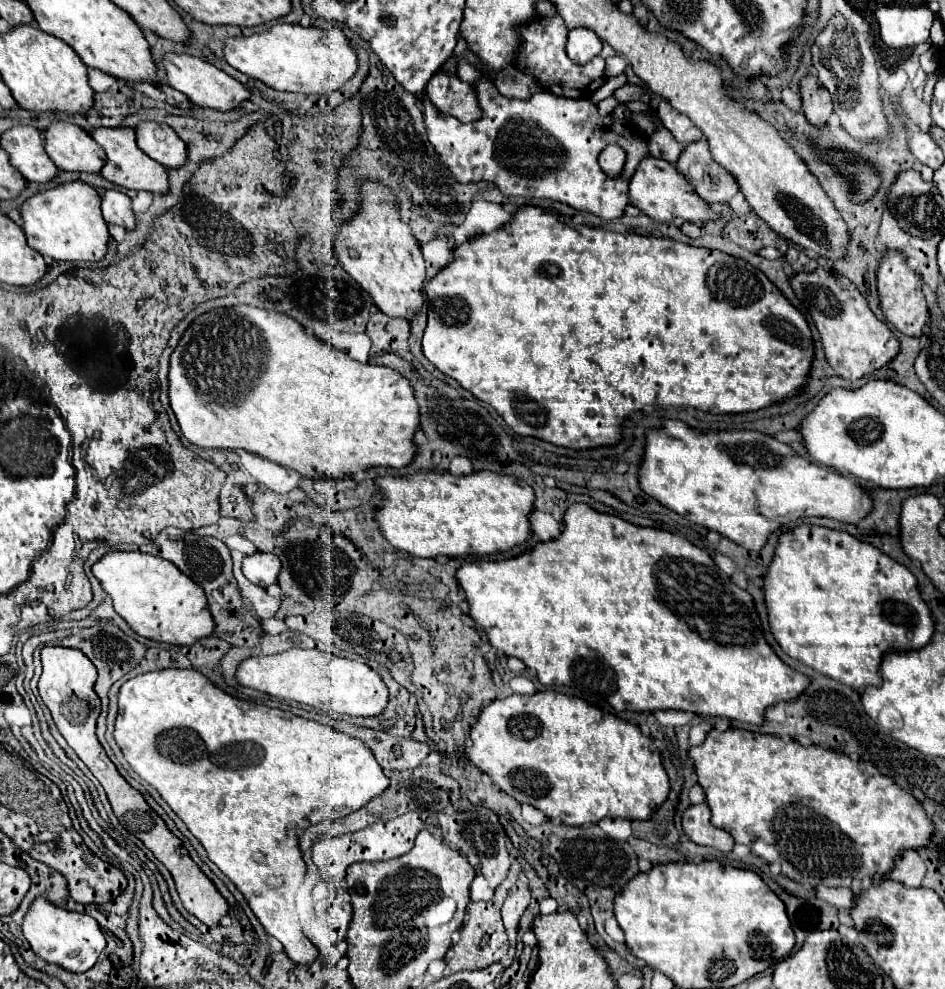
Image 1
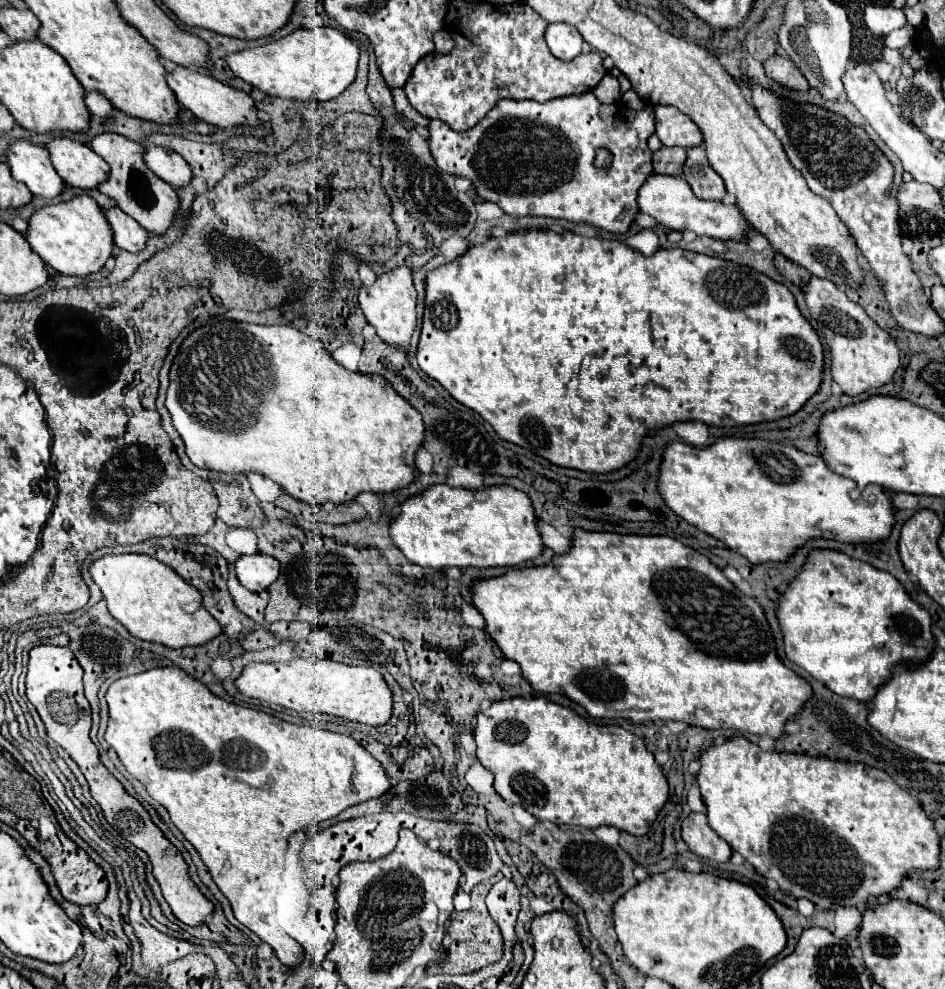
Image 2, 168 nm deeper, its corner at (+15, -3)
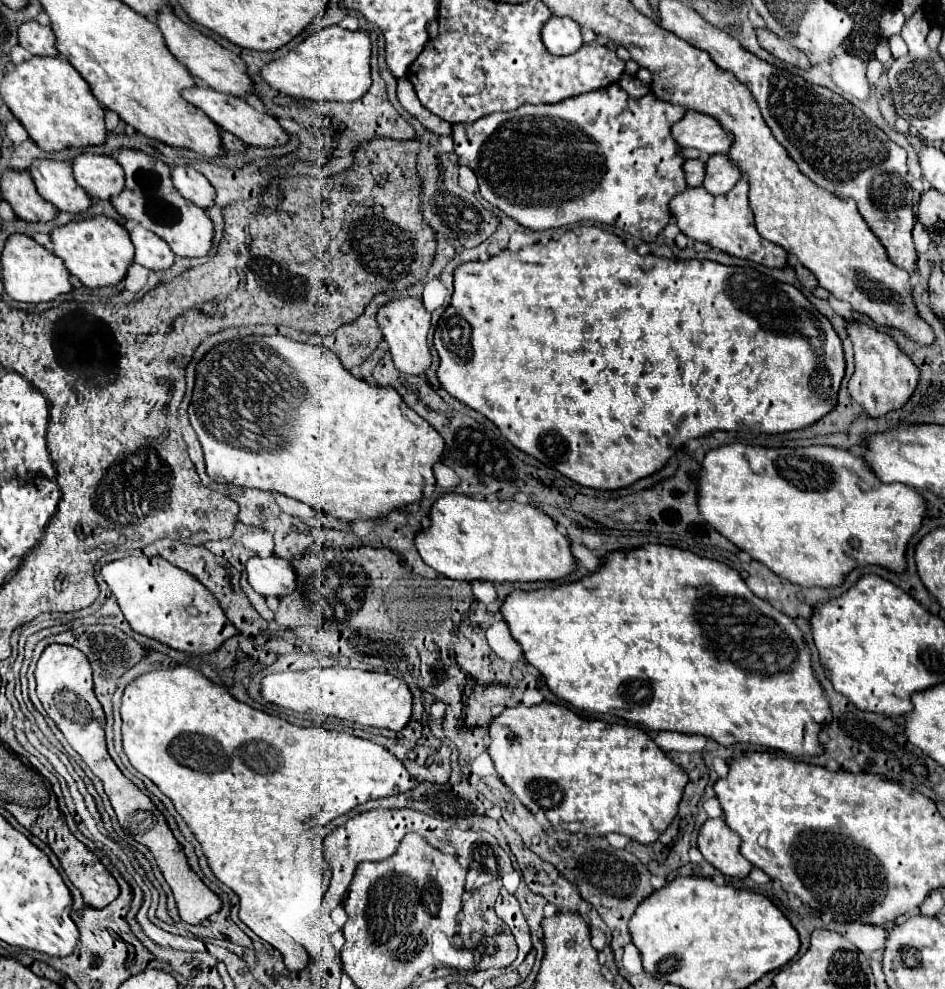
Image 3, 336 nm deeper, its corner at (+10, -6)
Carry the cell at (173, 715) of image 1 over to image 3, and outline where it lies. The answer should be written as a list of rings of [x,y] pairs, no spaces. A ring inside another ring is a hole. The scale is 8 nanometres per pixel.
[[[175,666],[135,678],[125,688],[121,716],[123,748],[131,766],[173,800],[175,810],[203,846],[215,876],[239,894],[239,918],[261,940],[283,954],[289,970],[303,970],[309,962],[307,950],[285,934],[275,920],[285,908],[285,894],[293,906],[301,906],[301,894],[311,894],[313,888],[295,882],[293,854],[297,838],[309,828],[327,826],[333,818],[347,814],[367,800],[407,792],[419,784],[417,778],[381,744],[361,740],[347,732],[289,724],[279,716],[265,714],[235,700],[225,686],[189,666]]]

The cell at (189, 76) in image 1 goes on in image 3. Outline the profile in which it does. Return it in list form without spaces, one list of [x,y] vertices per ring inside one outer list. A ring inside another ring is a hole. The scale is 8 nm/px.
[[[195,86],[191,90],[185,90],[183,92],[185,100],[197,108],[201,108],[219,128],[235,134],[237,138],[241,138],[245,144],[249,146],[259,146],[259,148],[275,148],[275,146],[283,146],[289,142],[289,134],[279,126],[279,122],[263,112],[263,110],[257,110],[253,108],[251,104],[247,104],[243,98],[235,98],[235,96],[227,96],[227,94],[221,94],[221,92],[215,92],[207,86]]]

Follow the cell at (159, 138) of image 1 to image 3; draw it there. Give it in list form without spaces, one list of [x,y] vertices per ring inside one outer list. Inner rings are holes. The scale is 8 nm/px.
[[[175,166],[171,170],[171,174],[173,174],[173,184],[177,186],[177,190],[183,198],[187,198],[189,202],[193,202],[195,206],[199,206],[203,210],[213,206],[215,188],[203,174],[199,174],[191,166]]]

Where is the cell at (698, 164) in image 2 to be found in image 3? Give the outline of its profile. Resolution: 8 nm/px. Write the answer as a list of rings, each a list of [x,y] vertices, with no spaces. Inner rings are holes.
[[[727,154],[709,156],[705,168],[707,168],[707,174],[705,174],[703,188],[715,196],[727,194],[735,186],[735,182],[741,178],[739,168],[735,166],[733,160],[729,160]]]

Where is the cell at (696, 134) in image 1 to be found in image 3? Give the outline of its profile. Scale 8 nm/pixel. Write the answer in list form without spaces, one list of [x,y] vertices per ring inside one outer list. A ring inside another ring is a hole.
[[[691,110],[673,126],[671,132],[683,148],[697,148],[703,156],[719,152],[727,154],[733,144],[733,134],[727,132],[717,118]]]

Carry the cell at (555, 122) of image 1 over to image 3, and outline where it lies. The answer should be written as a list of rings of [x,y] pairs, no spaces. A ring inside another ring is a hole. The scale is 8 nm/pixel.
[[[609,84],[607,88],[601,88],[601,90],[595,90],[595,92],[587,92],[587,94],[581,94],[581,96],[573,96],[573,98],[563,100],[559,104],[523,104],[523,106],[519,106],[513,112],[497,112],[497,114],[483,116],[483,118],[479,118],[473,124],[457,124],[457,126],[453,126],[455,156],[459,158],[461,166],[469,166],[477,174],[481,196],[487,202],[491,202],[493,206],[497,206],[499,210],[503,210],[507,216],[517,220],[525,228],[549,230],[549,228],[559,228],[559,226],[573,224],[573,222],[597,220],[597,222],[603,222],[603,224],[619,224],[621,230],[625,230],[625,232],[629,232],[633,236],[639,236],[645,242],[653,242],[659,236],[659,232],[671,220],[669,202],[677,194],[681,194],[681,190],[687,188],[685,172],[683,172],[683,162],[687,158],[681,154],[681,146],[671,136],[671,126],[679,118],[683,118],[685,112],[687,110],[683,106],[665,102],[665,100],[657,98],[653,92],[641,96],[641,98],[633,98],[619,84]]]

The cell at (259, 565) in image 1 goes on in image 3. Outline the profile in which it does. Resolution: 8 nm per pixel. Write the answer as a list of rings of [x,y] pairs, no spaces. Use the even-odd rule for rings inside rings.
[[[253,556],[247,560],[247,576],[253,590],[261,596],[287,596],[295,590],[295,570],[289,560],[269,556]]]

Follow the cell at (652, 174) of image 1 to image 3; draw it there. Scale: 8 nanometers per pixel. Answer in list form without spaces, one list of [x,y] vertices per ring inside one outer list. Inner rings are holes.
[[[745,176],[739,178],[739,182],[733,186],[733,190],[729,190],[727,194],[721,194],[721,196],[713,196],[705,188],[687,188],[683,194],[673,198],[671,214],[673,214],[679,230],[697,242],[705,242],[711,248],[717,248],[729,256],[751,260],[751,262],[757,262],[767,268],[787,268],[789,254],[781,246],[765,240],[755,230],[747,192],[749,192],[749,182],[745,180]]]

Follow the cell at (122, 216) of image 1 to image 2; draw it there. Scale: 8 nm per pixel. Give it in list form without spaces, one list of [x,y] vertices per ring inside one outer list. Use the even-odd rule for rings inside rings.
[[[110,207],[110,209],[102,209],[106,221],[110,223],[110,229],[114,233],[114,243],[120,249],[126,251],[140,251],[144,249],[148,231],[144,231],[144,227],[140,227],[130,215],[126,215],[120,207]]]

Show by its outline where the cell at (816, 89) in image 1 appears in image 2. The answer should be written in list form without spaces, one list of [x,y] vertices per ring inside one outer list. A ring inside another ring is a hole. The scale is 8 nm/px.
[[[776,55],[764,63],[764,69],[766,69],[766,75],[780,87],[788,87],[788,89],[802,91],[802,93],[806,93],[810,89],[804,75],[796,69],[796,65],[788,57]]]

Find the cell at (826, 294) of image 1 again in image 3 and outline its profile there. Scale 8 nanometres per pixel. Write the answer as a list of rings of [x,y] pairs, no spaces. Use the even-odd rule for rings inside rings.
[[[849,322],[847,332],[855,348],[855,374],[849,380],[851,398],[873,418],[903,408],[919,384],[919,368],[899,350],[891,336],[861,322]]]

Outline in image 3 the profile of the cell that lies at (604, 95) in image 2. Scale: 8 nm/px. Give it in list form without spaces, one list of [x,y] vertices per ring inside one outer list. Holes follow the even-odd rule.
[[[623,74],[621,80],[619,80],[619,84],[621,84],[621,88],[623,88],[625,92],[629,92],[633,98],[645,96],[645,94],[649,94],[649,90],[651,90],[649,84],[643,84],[637,76],[629,76],[629,74]]]

